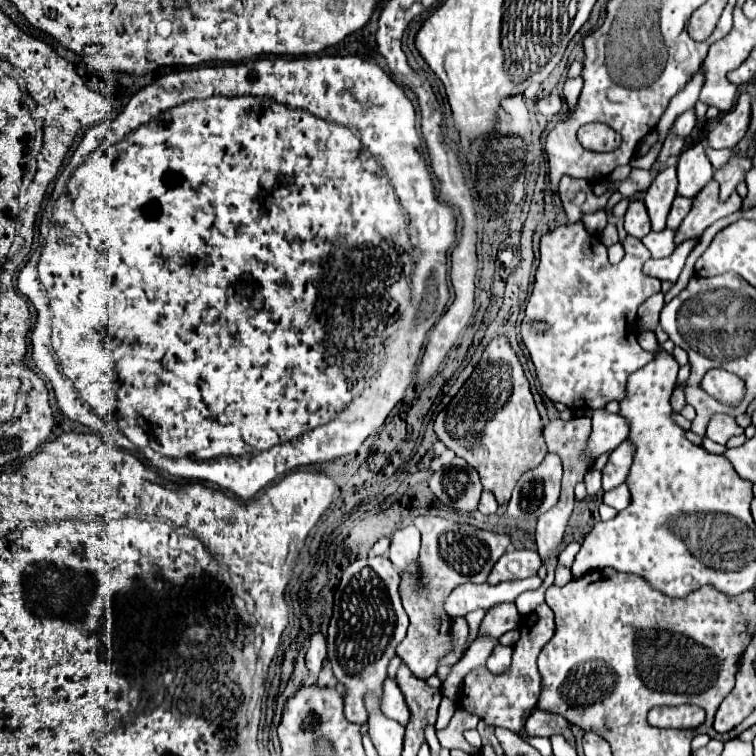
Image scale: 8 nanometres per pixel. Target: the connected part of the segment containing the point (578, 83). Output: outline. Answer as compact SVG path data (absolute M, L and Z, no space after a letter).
M573 77L573 79L567 79L567 81L565 81L563 93L565 93L565 99L567 99L571 111L575 109L575 103L577 103L577 97L579 97L581 87L583 87L583 79L581 79L581 77Z

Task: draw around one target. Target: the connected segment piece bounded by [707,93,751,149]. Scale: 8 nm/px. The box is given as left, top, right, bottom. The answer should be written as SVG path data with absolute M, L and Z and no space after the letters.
M743 93L729 113L721 117L721 121L709 131L707 143L713 149L731 149L735 147L749 131L751 123L751 95Z

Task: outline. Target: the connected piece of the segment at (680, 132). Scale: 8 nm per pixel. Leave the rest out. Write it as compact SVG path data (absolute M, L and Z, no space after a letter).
M689 109L689 111L685 111L681 117L677 117L677 121L673 123L673 129L671 129L669 133L671 133L671 135L677 135L677 137L689 137L691 131L693 131L693 127L695 127L695 123L697 123L695 111Z

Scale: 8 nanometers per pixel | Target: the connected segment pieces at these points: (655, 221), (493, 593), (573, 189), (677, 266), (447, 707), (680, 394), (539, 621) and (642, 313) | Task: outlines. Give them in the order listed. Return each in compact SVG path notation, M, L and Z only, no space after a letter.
M665 167L651 183L651 187L645 191L645 207L651 217L651 229L661 231L665 229L665 219L671 209L671 203L677 195L677 175L675 167Z
M463 583L451 591L451 595L443 603L443 609L449 617L465 617L475 609L489 609L497 605L499 599L501 593L497 585Z
M563 177L561 185L559 185L559 197L563 201L569 223L577 223L577 221L581 221L583 215L603 209L615 191L617 191L617 185L612 182L606 197L597 197L593 193L589 181L573 179L573 177Z
M697 239L695 241L685 241L669 257L665 257L665 259L649 259L643 265L643 273L649 275L649 277L655 277L659 281L675 283L679 273L681 273L681 269L683 269L683 265L685 265L687 255L691 253L691 249L695 245L697 245Z
M443 697L443 701L441 701L441 707L439 707L439 717L437 717L437 729L443 729L447 723L449 723L449 719L453 717L453 711L455 711L455 701L451 701L451 699L447 699L447 697Z
M681 383L681 385L677 385L675 387L675 391L673 391L673 397L671 397L671 407L673 407L673 411L675 413L681 413L681 409L685 407L685 383Z
M543 603L533 611L533 615L529 617L529 623L523 625L523 635L521 635L519 643L515 645L511 669L503 675L493 675L487 669L479 669L479 671L469 673L465 677L463 695L461 695L459 703L465 709L481 715L481 719L487 725L507 727L507 729L519 733L523 717L527 717L531 713L531 709L537 705L537 697L541 693L541 675L537 671L537 655L549 643L553 633L555 633L553 611Z
M655 293L653 297L649 297L641 307L639 307L639 323L647 325L651 331L655 331L657 323L659 323L659 313L663 309L665 301L663 301L663 293Z

